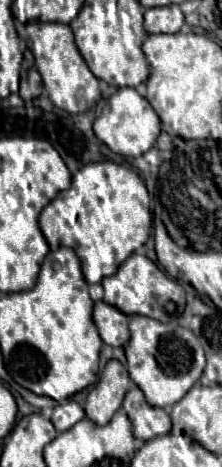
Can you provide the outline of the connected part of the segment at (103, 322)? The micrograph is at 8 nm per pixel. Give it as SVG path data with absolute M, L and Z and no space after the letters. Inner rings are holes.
M95 302L93 320L95 320L105 344L117 348L117 346L125 346L129 342L127 316L121 310L117 310L115 306L109 306L105 302Z

